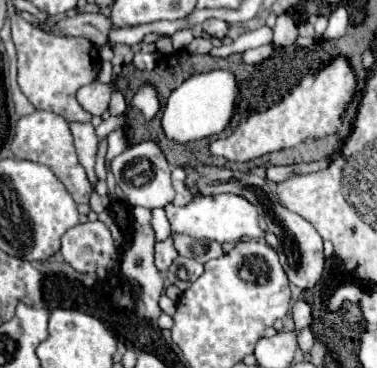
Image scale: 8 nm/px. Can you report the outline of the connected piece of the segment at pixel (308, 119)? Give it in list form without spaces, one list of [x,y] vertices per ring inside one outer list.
[[[339,56],[331,64],[327,64],[321,72],[303,77],[295,90],[287,94],[279,104],[271,106],[265,112],[249,116],[243,124],[237,126],[237,132],[233,136],[215,140],[211,144],[211,152],[229,161],[243,163],[275,150],[283,150],[285,146],[297,146],[313,134],[333,134],[341,126],[341,114],[351,102],[353,88],[355,88],[355,74],[347,64],[347,60]]]

